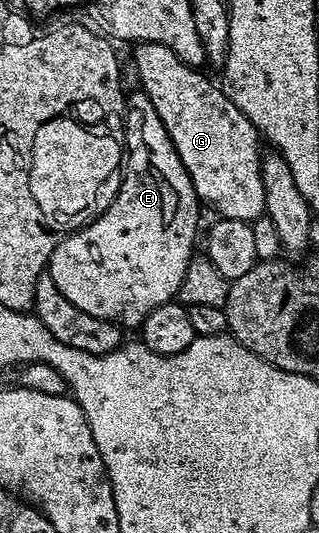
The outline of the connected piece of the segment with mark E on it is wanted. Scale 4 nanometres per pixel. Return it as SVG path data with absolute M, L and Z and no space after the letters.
M130 91L127 108L123 117L127 159L121 189L104 212L57 243L47 274L59 286L63 298L79 306L79 310L94 318L120 321L126 329L136 329L151 310L176 297L183 274L195 255L193 243L199 240L199 201L191 178L145 93Z

